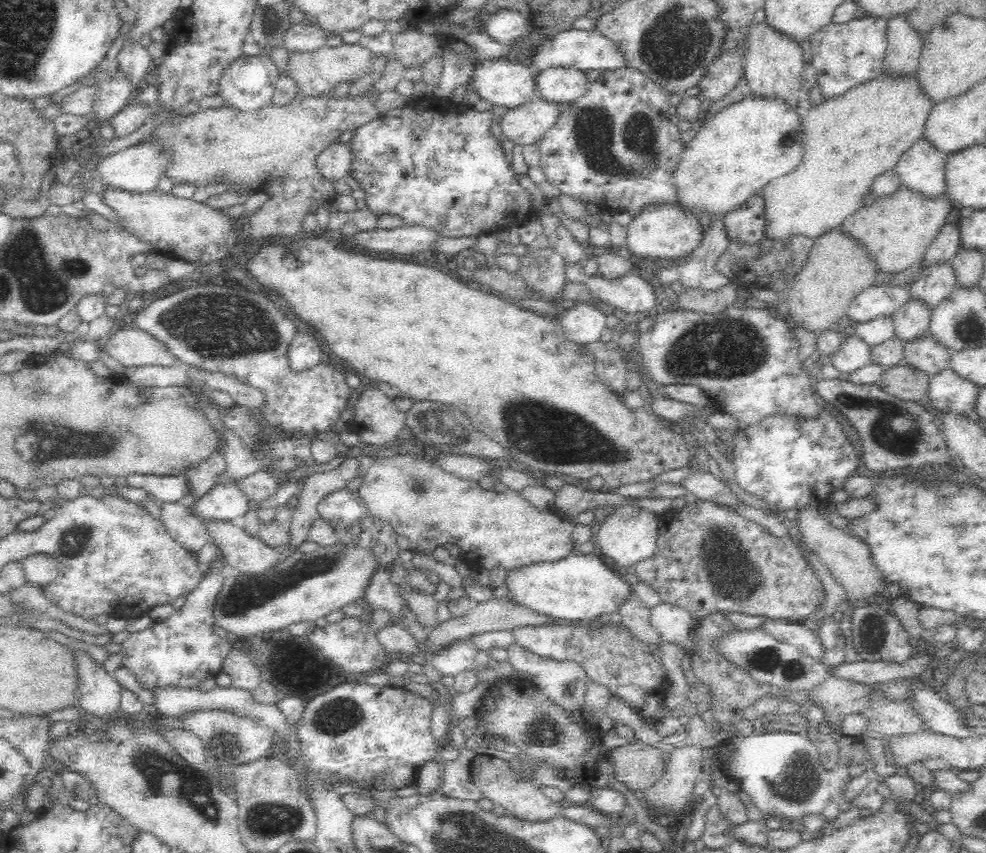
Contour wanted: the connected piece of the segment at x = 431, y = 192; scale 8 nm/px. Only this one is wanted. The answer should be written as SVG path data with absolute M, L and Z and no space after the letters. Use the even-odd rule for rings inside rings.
M459 100L458 108L450 110L426 110L426 108L417 108L412 103L403 110L394 114L382 115L368 124L364 124L355 131L350 144L354 155L350 176L358 180L361 188L365 190L365 202L367 207L375 214L395 214L404 218L408 226L422 226L428 230L434 231L440 237L472 237L484 233L496 233L496 230L502 228L508 229L512 226L520 226L525 220L535 216L534 205L532 204L532 194L518 182L512 168L511 161L508 160L501 146L501 138L495 138L492 135L492 124L494 124L494 113L478 112L468 104Z

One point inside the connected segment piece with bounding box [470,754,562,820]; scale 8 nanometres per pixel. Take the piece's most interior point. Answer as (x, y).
(495, 778)

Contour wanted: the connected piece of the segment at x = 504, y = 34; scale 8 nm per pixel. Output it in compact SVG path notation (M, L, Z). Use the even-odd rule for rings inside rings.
M508 6L508 10L500 9L496 13L488 14L486 32L502 44L519 42L526 30L526 18Z

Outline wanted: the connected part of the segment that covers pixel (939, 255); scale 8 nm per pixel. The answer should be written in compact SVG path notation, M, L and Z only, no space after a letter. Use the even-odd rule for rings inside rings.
M956 211L943 228L938 232L936 239L926 251L925 259L920 265L930 264L942 260L952 261L962 247L961 220L967 212Z

